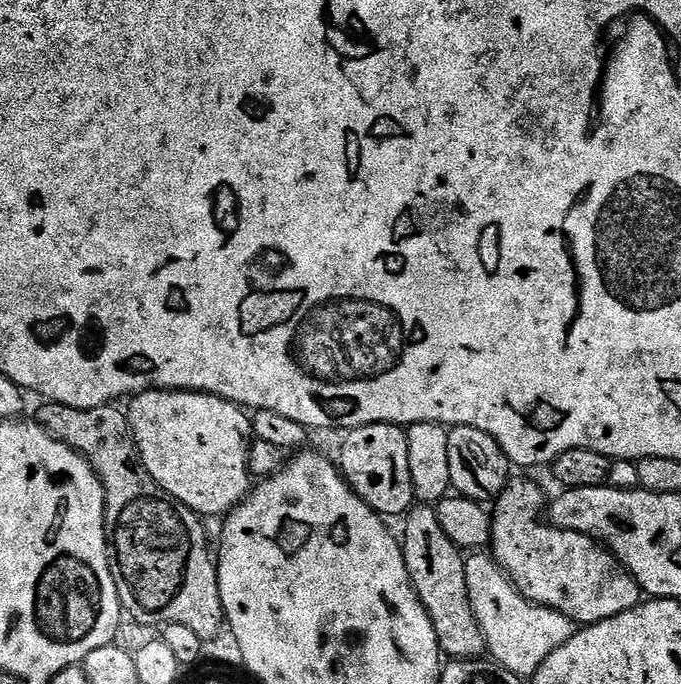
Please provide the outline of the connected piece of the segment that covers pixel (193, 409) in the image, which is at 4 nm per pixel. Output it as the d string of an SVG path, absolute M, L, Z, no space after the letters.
M153 390L150 392L141 392L131 401L132 409L127 409L126 415L128 425L132 428L132 433L136 436L136 445L140 451L140 461L146 466L146 470L154 478L154 482L158 482L158 486L162 486L162 490L166 490L174 500L182 502L190 511L195 512L201 518L207 516L220 516L232 511L244 501L250 489L254 484L254 476L249 472L248 468L248 449L250 445L249 437L244 437L244 427L249 427L250 420L247 420L245 409L241 405L232 403L231 400L223 400L221 396L212 396L209 392L186 392L183 390Z

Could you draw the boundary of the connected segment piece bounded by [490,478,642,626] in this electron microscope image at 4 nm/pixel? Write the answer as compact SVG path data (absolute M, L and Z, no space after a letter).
M513 478L504 487L504 493L496 497L490 552L533 604L552 608L577 625L597 624L606 618L614 618L626 610L636 608L642 603L642 589L639 582L628 573L628 569L603 544L591 540L586 534L555 528L551 522L546 522L544 492L532 480Z

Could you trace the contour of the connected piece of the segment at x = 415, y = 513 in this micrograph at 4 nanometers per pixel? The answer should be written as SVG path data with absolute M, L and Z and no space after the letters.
M413 507L407 513L404 522L402 547L406 566L412 579L412 585L416 587L416 593L428 611L428 617L432 619L441 653L445 657L458 660L483 657L486 652L484 631L476 621L476 615L470 602L466 570L464 569L466 560L461 549L457 548L454 542L450 542L446 530L442 530L442 522L438 522L435 507Z

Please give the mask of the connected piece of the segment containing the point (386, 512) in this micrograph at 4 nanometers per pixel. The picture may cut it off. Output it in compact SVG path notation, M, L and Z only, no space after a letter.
M363 424L360 428L353 428L348 436L340 444L340 460L338 467L347 480L348 485L356 491L358 498L366 502L379 516L391 518L391 516L403 517L413 507L416 495L410 478L410 446L408 445L408 433L399 424Z

